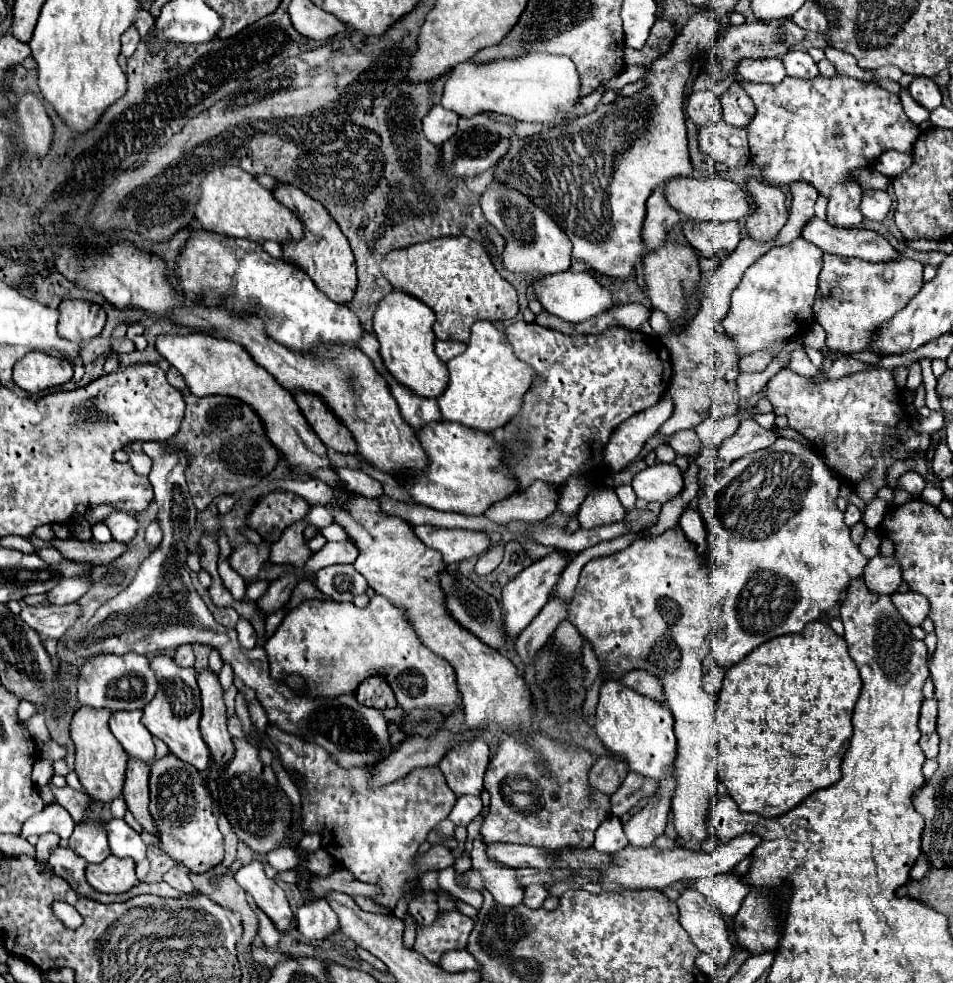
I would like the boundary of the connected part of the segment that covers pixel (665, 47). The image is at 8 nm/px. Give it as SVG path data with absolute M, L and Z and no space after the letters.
M668 18L656 20L654 26L652 26L652 34L648 36L648 42L642 46L642 50L632 50L632 48L624 50L624 62L626 64L648 66L672 48L674 38L676 38L674 22L668 20Z

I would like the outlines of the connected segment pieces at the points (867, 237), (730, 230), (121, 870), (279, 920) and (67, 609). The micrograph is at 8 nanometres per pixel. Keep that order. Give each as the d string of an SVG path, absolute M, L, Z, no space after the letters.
M816 216L802 228L800 236L828 254L858 256L868 262L886 262L900 256L890 246L890 242L874 230L836 228L830 226L826 220L818 220Z
M688 220L682 226L682 232L688 240L688 244L702 256L708 258L726 258L730 252L734 252L734 248L740 242L740 228L738 222L696 222L696 220Z
M108 856L102 864L88 864L86 878L96 892L104 894L122 894L138 884L134 860L120 860L116 856Z
M254 860L248 866L238 868L234 878L280 932L286 932L292 926L294 914L288 906L284 890L264 874L264 864L260 860Z
M78 602L66 604L66 606L40 604L40 606L22 606L20 618L30 628L34 628L40 636L58 640L80 618L80 614L82 614L82 608Z

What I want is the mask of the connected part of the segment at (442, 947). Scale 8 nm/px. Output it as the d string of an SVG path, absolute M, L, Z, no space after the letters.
M460 910L440 912L430 926L420 926L416 922L416 942L412 950L422 954L430 964L438 966L442 954L466 948L472 928L474 918L464 916Z

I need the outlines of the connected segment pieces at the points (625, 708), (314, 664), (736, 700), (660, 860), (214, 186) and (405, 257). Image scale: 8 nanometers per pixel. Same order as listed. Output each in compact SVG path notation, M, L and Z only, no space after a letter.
M604 680L600 684L600 700L596 708L596 736L612 752L628 760L630 770L650 778L664 778L668 766L676 760L674 716L668 708L652 698L646 698L632 688L622 686L618 680Z
M380 594L370 600L368 608L332 600L304 600L284 616L264 648L272 678L284 682L284 676L300 674L308 682L308 694L314 696L356 692L362 680L380 674L388 680L398 704L406 712L414 708L438 708L448 718L462 702L454 668L428 650L404 620L404 614Z
M816 620L806 624L806 628L800 634L786 634L786 636L778 636L776 640L768 640L766 644L758 646L754 652L750 652L744 660L740 660L738 664L730 666L724 674L724 684L722 690L718 694L718 704L716 704L716 724L718 724L718 756L716 756L716 776L718 780L726 786L728 796L738 804L738 808L742 812L756 812L764 818L776 818L782 816L786 812L790 812L792 808L796 808L806 796L810 796L816 790L828 788L832 784L836 784L840 780L840 762L842 756L848 748L850 736L852 736L852 712L856 706L856 700L860 696L860 674L858 668L854 664L854 660L848 654L848 646L844 642L842 636L838 636L826 622Z
M740 834L724 844L718 844L714 852L690 852L688 848L664 848L658 850L654 846L650 848L634 848L634 846L626 846L624 850L614 854L614 866L608 866L604 872L604 880L602 886L604 890L622 890L622 888L630 888L630 890L642 890L642 888L654 888L654 890L664 890L666 886L670 886L672 882L678 882L682 878L710 878L716 874L724 874L730 872L740 860L748 858L752 854L752 850L760 844L760 836L756 834Z
M222 166L206 174L200 184L200 190L202 198L196 206L196 220L202 224L202 228L210 232L218 232L232 238L244 238L252 242L274 240L278 244L302 240L304 236L302 222L294 216L294 212L282 206L270 190L260 186L252 174L244 172L238 166Z
M466 236L438 238L402 250L392 250L382 260L382 274L394 290L406 292L434 310L434 332L438 340L468 342L474 322L508 320L518 314L514 286L496 272L484 246Z

